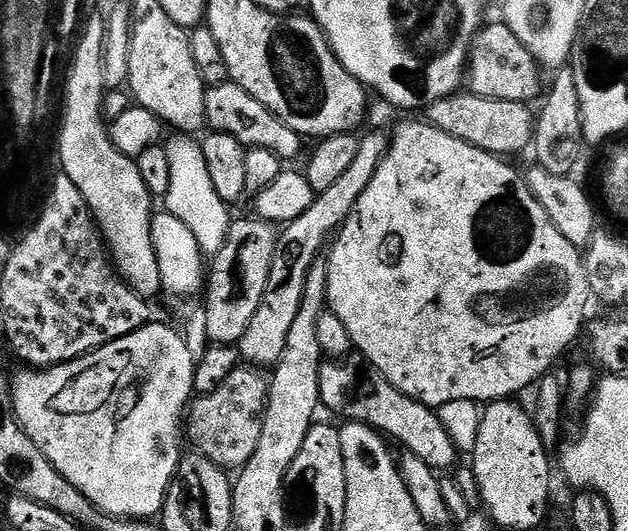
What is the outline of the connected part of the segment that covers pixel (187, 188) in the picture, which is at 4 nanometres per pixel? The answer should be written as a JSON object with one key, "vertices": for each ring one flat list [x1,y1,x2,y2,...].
{"vertices":[[174,135,164,148,168,157,168,195,164,198,165,212,176,215,180,223,185,223,188,231,196,235,196,243,207,258,213,259,224,247,226,232,230,229,231,210,216,195,212,179,208,176,208,165,204,163,204,151,201,144,190,135]]}

